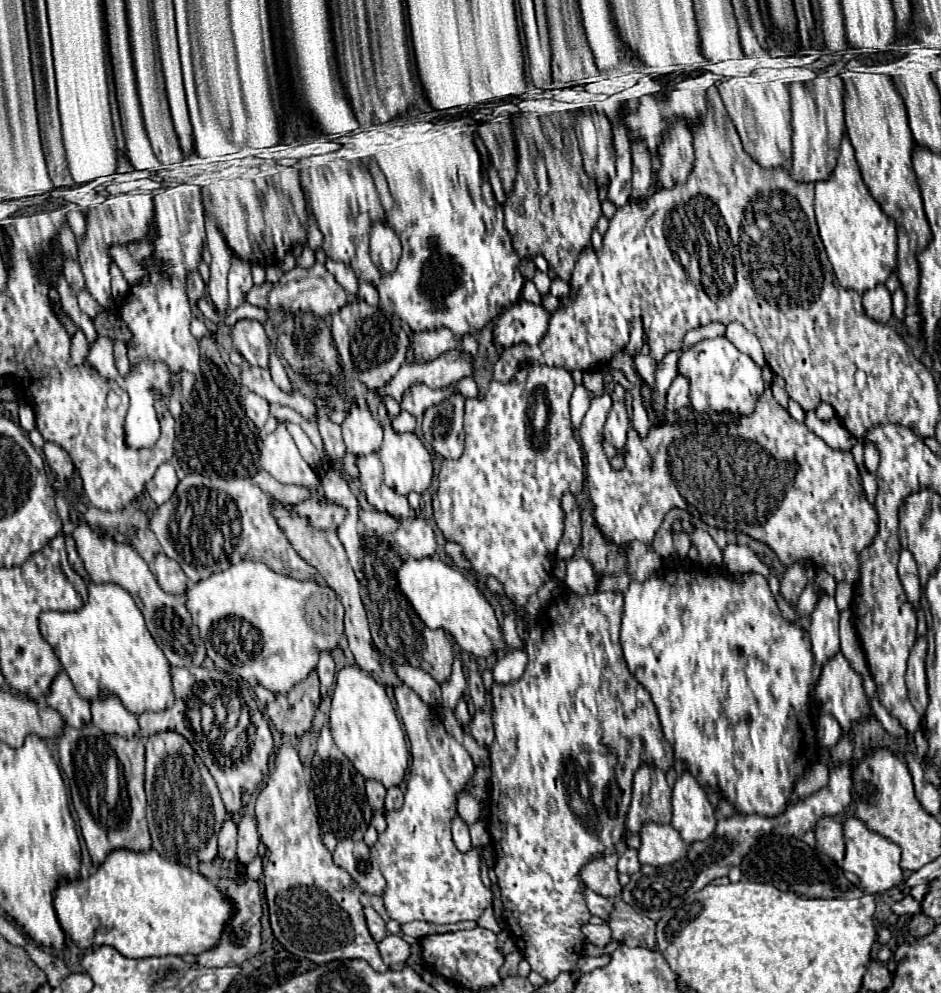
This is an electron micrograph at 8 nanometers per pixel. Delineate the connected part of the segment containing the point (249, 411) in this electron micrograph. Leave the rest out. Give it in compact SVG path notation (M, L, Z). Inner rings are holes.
M248 392L244 396L244 410L246 410L246 416L258 426L262 428L266 424L266 418L268 418L268 402L264 398L260 398L258 394L254 392Z

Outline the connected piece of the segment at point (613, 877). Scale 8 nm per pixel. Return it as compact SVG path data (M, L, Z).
M610 854L610 856L600 856L592 862L588 862L582 870L580 870L580 878L582 882L594 890L600 896L610 896L614 898L622 888L618 884L618 872L616 872L616 862L618 856Z

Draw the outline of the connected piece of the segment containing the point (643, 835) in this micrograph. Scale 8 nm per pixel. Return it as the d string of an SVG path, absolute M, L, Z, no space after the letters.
M646 822L640 830L640 850L638 850L638 860L640 864L650 864L650 866L664 866L680 860L688 846L680 838L678 830L670 824L656 824L656 822Z

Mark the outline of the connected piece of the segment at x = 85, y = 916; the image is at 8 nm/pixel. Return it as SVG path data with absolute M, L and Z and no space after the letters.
M124 848L112 850L94 874L76 880L60 880L54 890L54 910L62 930L78 948L92 950L98 946L112 946L126 958L182 956L210 950L216 946L216 938L220 938L228 914L232 914L232 906L220 898L220 890L200 872L170 862L156 850L134 852Z

